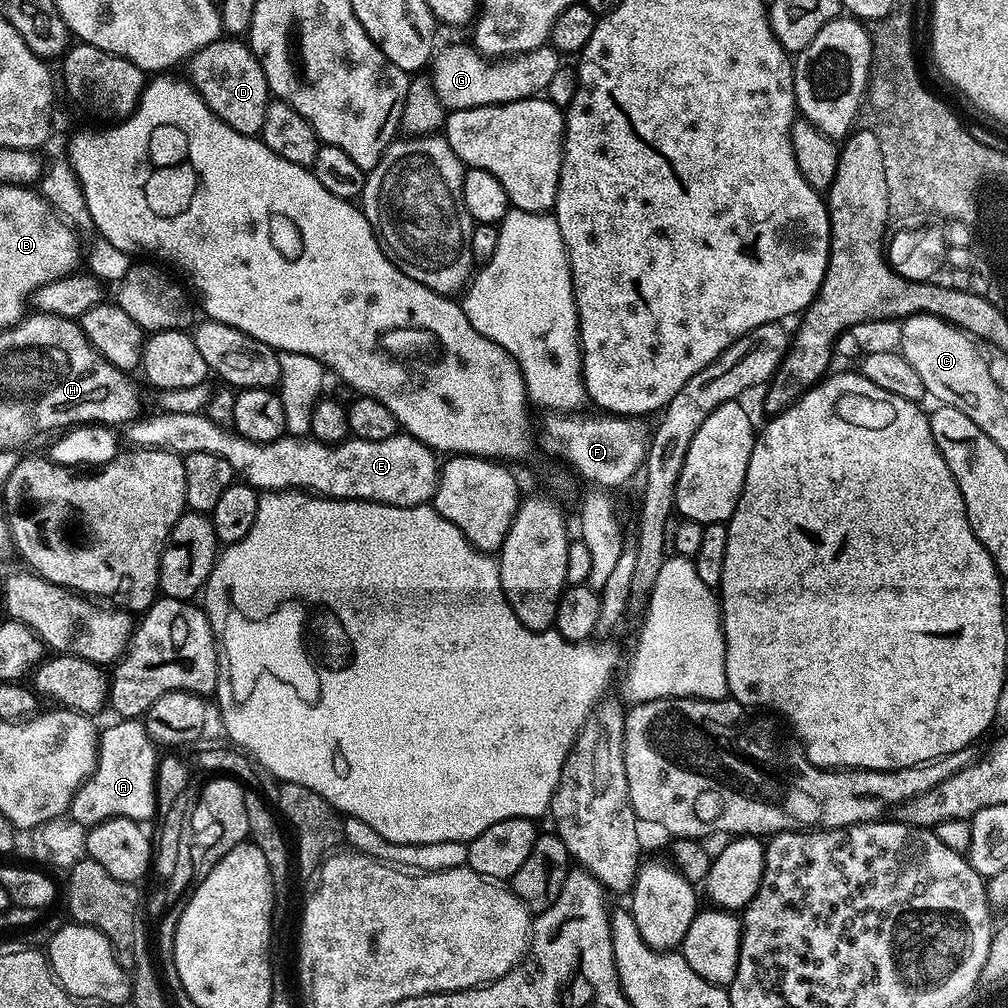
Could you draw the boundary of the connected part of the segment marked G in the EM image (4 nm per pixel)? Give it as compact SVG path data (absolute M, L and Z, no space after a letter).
M471 43L468 44L448 44L441 52L439 49L430 61L430 81L434 94L445 109L453 112L535 97L548 89L550 78L554 78L562 66L561 53L551 46L517 52L503 58L489 58Z

